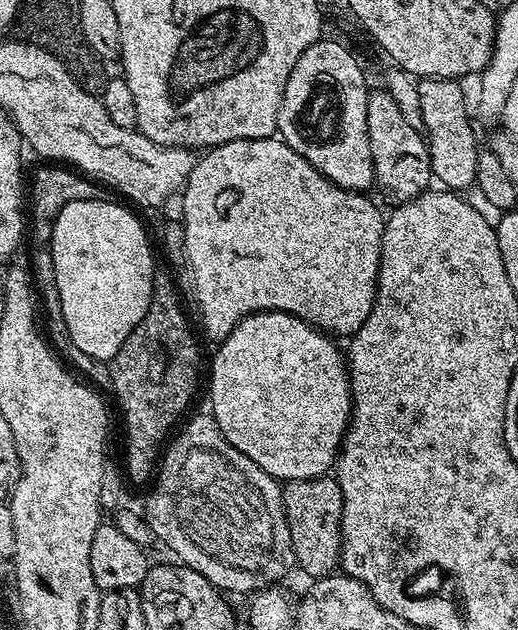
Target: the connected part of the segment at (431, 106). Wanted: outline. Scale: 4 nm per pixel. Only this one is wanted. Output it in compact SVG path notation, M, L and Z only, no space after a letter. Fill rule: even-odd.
M419 79L418 89L421 99L421 117L424 118L425 138L427 148L431 154L431 173L436 180L439 179L444 188L456 193L466 192L467 188L475 182L477 173L477 157L481 144L475 140L475 131L467 120L467 95L463 92L464 84L457 79Z

